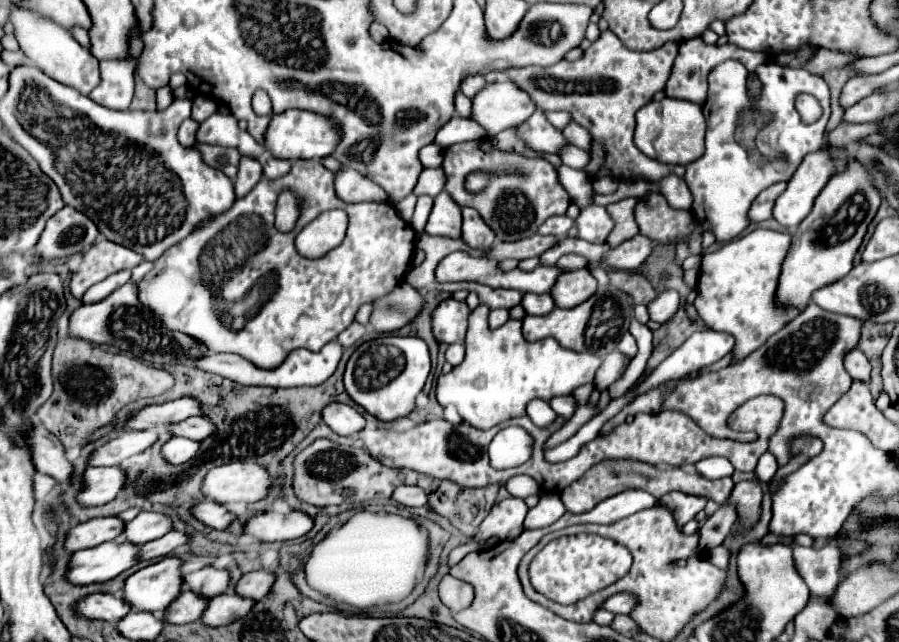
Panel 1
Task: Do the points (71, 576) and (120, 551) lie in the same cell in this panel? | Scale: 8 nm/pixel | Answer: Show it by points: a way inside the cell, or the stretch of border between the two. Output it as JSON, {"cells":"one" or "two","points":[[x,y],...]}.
{"cells":"one","points":[[108,566]]}

